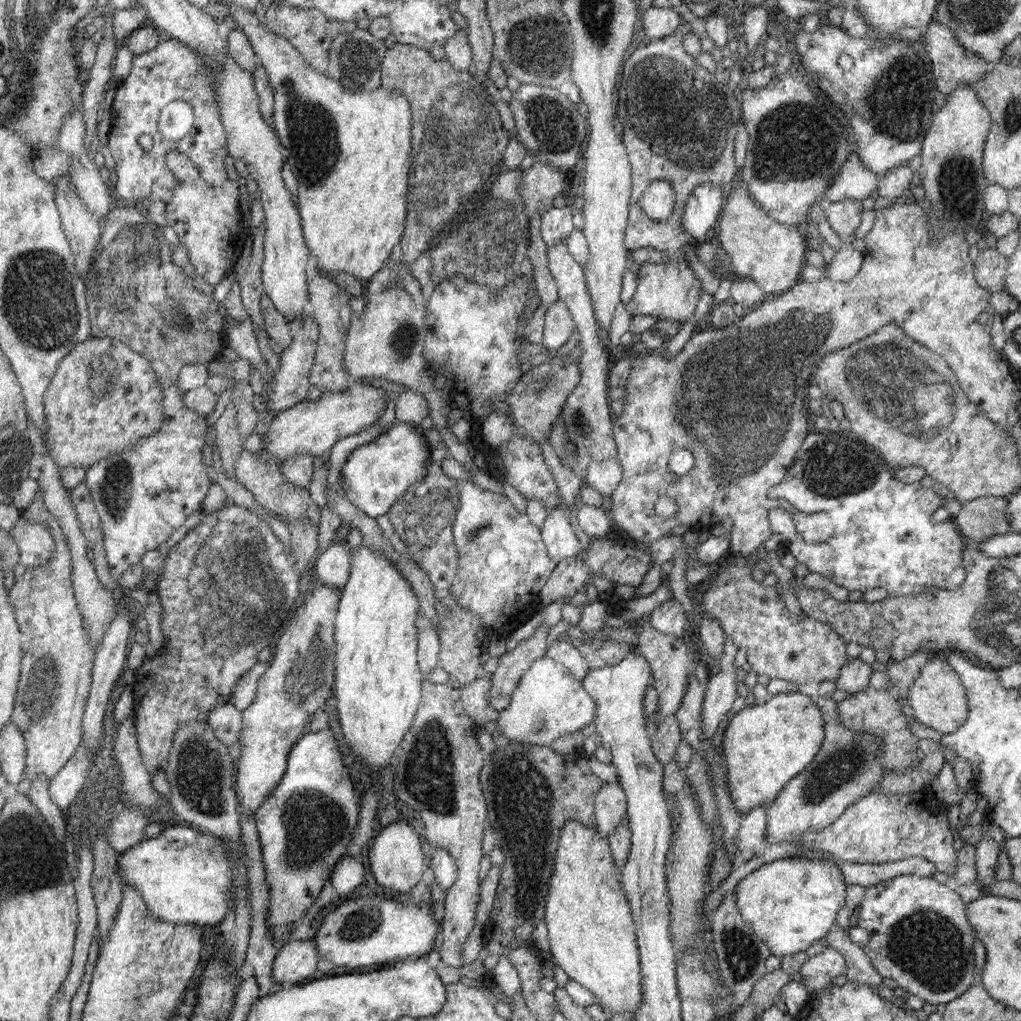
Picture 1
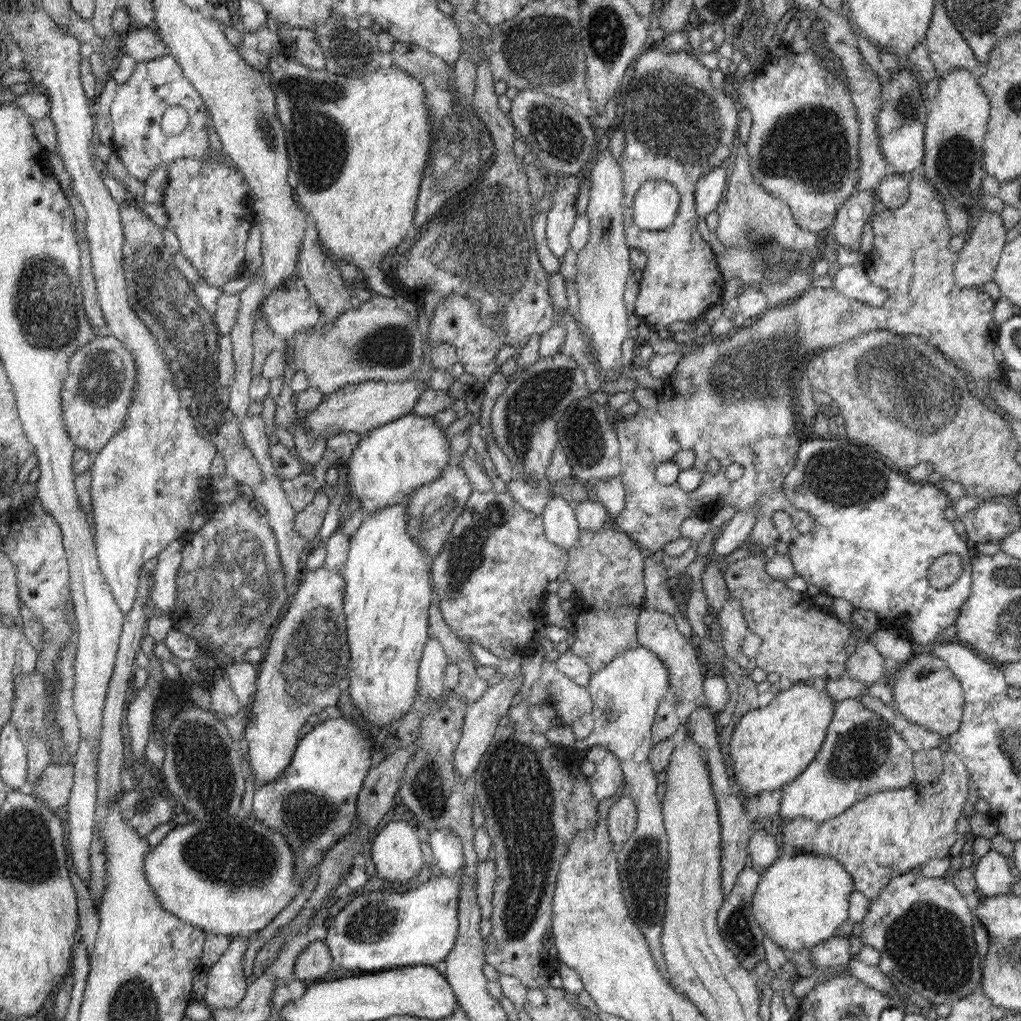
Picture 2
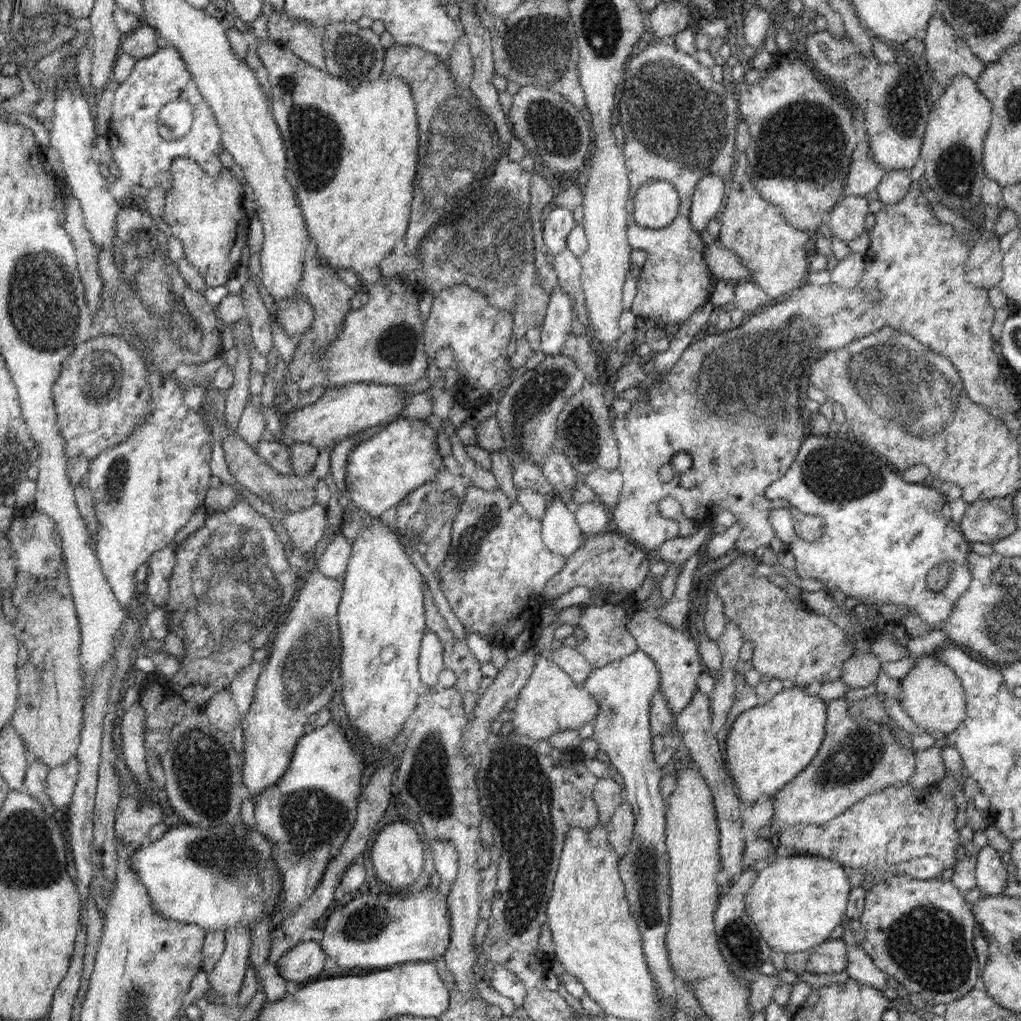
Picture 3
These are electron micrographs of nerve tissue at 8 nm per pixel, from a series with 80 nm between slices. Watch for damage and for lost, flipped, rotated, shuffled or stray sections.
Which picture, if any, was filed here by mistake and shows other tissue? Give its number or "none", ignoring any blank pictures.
none

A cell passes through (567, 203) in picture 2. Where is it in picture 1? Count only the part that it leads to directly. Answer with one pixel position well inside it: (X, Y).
(557, 224)

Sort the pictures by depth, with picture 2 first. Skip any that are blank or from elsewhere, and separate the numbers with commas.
2, 3, 1

